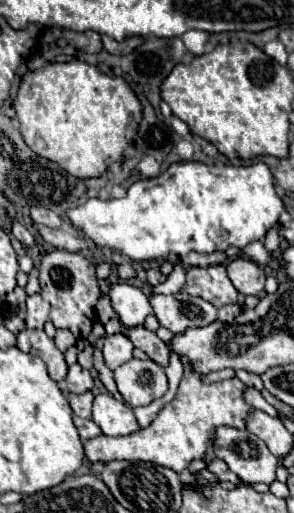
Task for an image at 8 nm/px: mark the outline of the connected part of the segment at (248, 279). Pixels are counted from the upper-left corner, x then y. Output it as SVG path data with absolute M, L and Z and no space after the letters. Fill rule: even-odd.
M236 257L226 265L226 271L228 271L228 279L232 281L238 293L254 295L254 297L262 295L266 273L258 263L244 257Z

